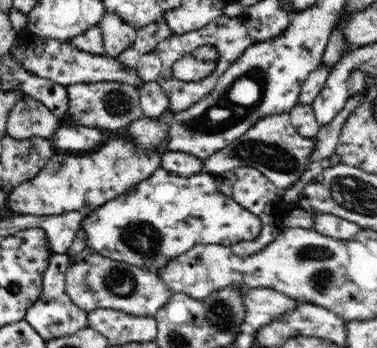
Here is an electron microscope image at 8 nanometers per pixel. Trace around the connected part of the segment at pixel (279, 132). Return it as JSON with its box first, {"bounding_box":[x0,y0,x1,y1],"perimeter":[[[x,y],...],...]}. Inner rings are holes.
{"bounding_box":[201,113,314,191],"perimeter":[[[288,113],[265,115],[253,124],[244,135],[241,135],[240,139],[225,145],[223,149],[215,151],[209,157],[201,159],[201,162],[203,162],[201,173],[215,177],[238,167],[251,167],[261,172],[282,191],[287,190],[287,187],[291,187],[301,177],[301,174],[308,169],[307,155],[313,149],[314,139],[299,136],[293,128]]]}

